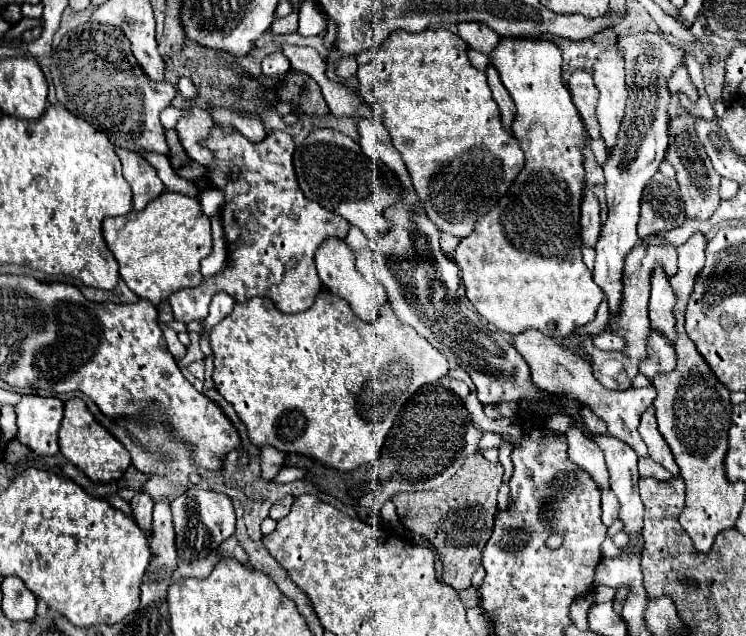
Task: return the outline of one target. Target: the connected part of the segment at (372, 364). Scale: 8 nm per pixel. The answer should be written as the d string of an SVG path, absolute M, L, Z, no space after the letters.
M321 290L315 298L315 304L309 310L299 312L299 314L283 314L269 298L249 298L247 302L237 302L233 312L211 330L209 338L211 338L211 350L215 356L215 370L213 370L215 388L229 404L233 404L239 418L245 422L251 442L257 446L269 444L269 446L275 446L277 450L283 450L283 452L307 454L307 456L321 460L325 466L331 466L331 468L343 470L343 472L355 470L361 464L375 462L381 454L381 448L385 444L385 436L391 430L395 418L409 406L409 400L417 400L417 388L425 388L429 384L439 384L441 378L447 376L447 372L449 372L447 358L437 348L433 348L423 336L419 336L411 326L403 324L395 316L389 302L383 306L377 322L365 322L353 312L353 308L349 306L347 300L331 294L329 290Z

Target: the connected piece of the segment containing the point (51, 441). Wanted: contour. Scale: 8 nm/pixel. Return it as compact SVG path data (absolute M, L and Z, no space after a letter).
M23 394L21 402L15 406L17 412L17 438L21 444L29 446L39 456L53 456L59 452L59 428L63 420L63 400L51 396L37 396L37 394Z

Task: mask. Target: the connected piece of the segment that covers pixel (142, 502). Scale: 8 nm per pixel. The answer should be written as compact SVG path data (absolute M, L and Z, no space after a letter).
M141 490L141 492L137 492L133 496L133 500L129 504L131 504L133 518L139 524L139 528L143 528L151 536L153 534L153 516L151 516L151 512L153 512L153 498L145 490Z

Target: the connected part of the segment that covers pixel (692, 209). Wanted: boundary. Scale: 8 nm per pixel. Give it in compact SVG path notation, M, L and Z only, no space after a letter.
M683 114L679 118L673 118L673 128L669 128L669 134L673 136L673 144L669 146L667 160L677 172L677 182L679 182L679 188L681 188L681 196L685 200L687 218L691 218L691 220L707 220L707 218L711 218L715 214L715 210L721 204L721 196L719 196L721 176L713 168L703 144L699 142L699 138L697 138L697 134L693 130L695 120L697 118L691 116L691 114Z

